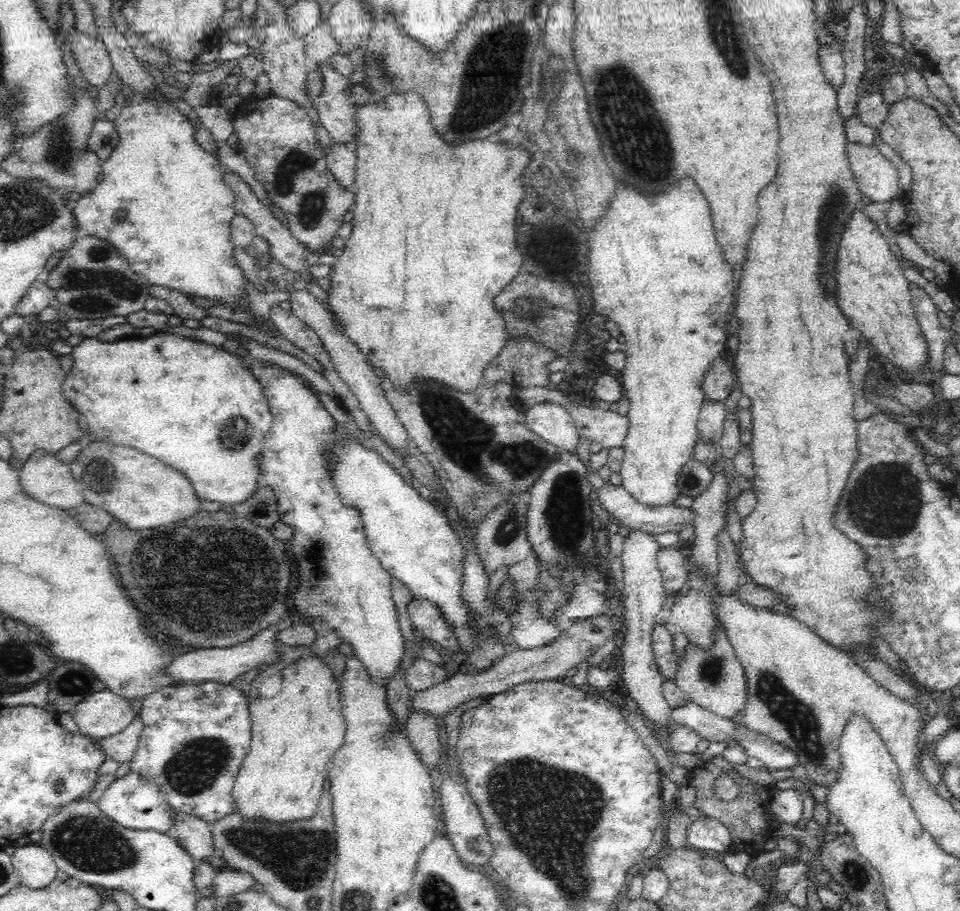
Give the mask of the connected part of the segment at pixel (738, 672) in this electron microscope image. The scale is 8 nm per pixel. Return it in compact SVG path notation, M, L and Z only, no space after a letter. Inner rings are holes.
M715 616L715 622L717 622L713 633L715 640L710 647L704 649L700 645L692 645L692 643L686 646L681 656L680 666L678 666L675 683L698 706L714 712L724 719L733 720L737 714L743 714L745 711L748 681L746 681L744 667L737 659L736 651L730 645L728 635L724 633L724 627L718 621L718 616Z

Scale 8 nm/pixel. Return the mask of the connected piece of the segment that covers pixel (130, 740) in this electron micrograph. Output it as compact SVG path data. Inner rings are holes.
M136 716L122 732L99 740L98 743L101 745L100 748L105 754L105 758L116 760L119 766L125 762L131 762L136 757L136 752L138 752L142 731L142 719Z

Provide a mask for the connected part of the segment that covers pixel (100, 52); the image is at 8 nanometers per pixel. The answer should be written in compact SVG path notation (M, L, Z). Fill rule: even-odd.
M78 31L68 35L69 47L84 78L99 89L111 82L110 77L115 70L105 44Z

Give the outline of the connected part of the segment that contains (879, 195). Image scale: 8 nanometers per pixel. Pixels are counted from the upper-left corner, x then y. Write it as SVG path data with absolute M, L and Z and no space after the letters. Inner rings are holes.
M848 143L847 154L864 197L890 205L899 196L899 172L876 146Z

